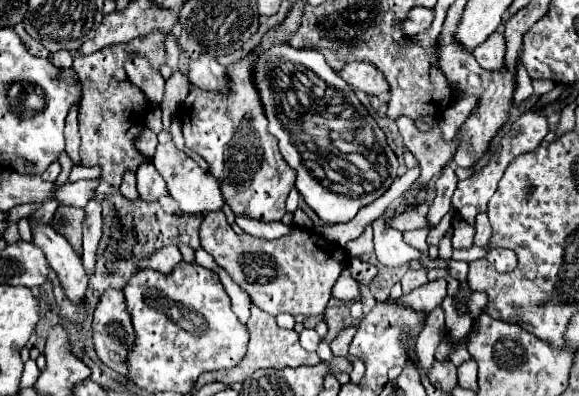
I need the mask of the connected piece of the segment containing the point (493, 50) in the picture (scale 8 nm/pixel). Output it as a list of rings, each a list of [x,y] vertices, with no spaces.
[[[494,32],[492,36],[488,36],[484,44],[480,44],[474,50],[474,58],[484,70],[490,70],[490,72],[504,70],[504,48],[506,48],[504,36],[500,32]]]

